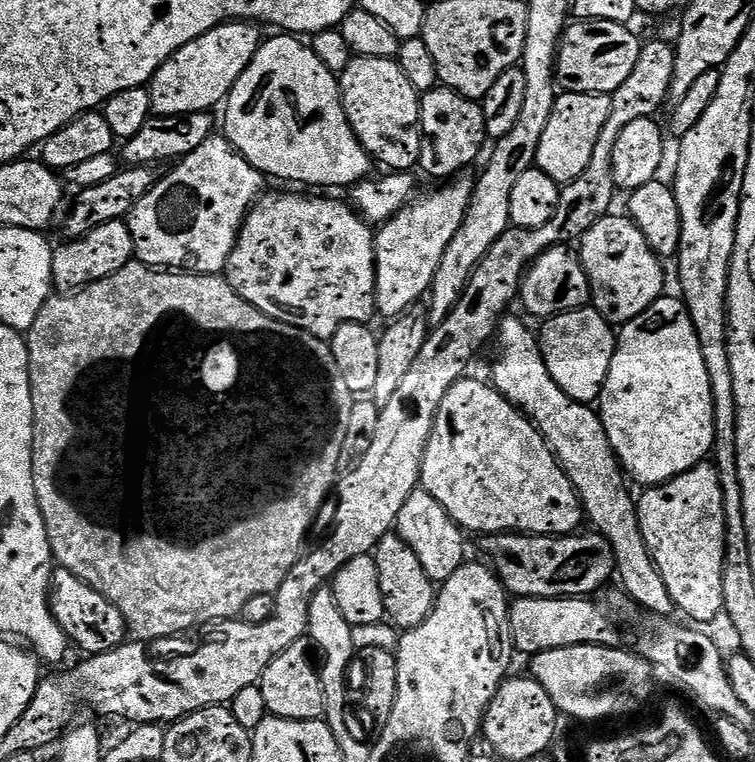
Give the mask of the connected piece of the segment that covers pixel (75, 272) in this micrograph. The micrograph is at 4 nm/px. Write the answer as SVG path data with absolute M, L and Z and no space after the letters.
M124 220L106 222L90 230L90 234L79 236L76 240L68 240L61 248L57 247L53 251L52 287L60 294L79 292L81 288L90 286L122 270L122 266L133 263L135 255L134 238L130 234L127 223Z

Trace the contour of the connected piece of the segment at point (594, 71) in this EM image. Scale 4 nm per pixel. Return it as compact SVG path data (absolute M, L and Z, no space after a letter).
M576 20L569 23L564 30L564 39L560 42L560 51L556 53L556 83L564 92L594 92L611 94L630 78L630 70L634 70L634 62L638 62L638 54L642 40L632 33L631 27L606 22L605 20Z

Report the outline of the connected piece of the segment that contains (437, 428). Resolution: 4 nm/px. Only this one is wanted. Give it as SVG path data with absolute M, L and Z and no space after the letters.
M465 378L454 382L450 390L446 390L446 398L442 398L442 406L438 406L438 414L434 418L434 426L430 434L430 442L426 446L426 454L422 458L420 467L420 484L423 491L429 492L432 497L450 514L450 518L459 524L465 533L484 532L483 534L527 534L529 536L571 536L577 531L581 523L585 523L584 508L580 504L580 495L576 488L568 480L568 476L560 468L556 456L549 450L548 444L542 438L542 434L535 424L510 403L506 397L497 392L491 383Z

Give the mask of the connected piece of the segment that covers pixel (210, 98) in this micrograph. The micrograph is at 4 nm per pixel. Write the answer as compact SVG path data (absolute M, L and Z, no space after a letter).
M229 22L211 28L194 42L182 46L166 61L150 81L152 93L152 111L156 116L185 116L191 112L206 112L223 105L227 101L228 93L238 82L238 78L250 66L254 54L262 45L261 29L252 22Z

